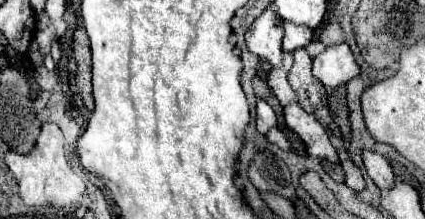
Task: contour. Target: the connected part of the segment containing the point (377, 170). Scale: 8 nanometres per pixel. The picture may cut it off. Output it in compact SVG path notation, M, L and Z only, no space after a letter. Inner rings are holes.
M365 150L363 152L363 164L367 168L367 174L369 178L381 188L381 190L389 190L395 182L395 174L393 174L393 168L389 166L389 162L377 154L377 152L369 152Z

